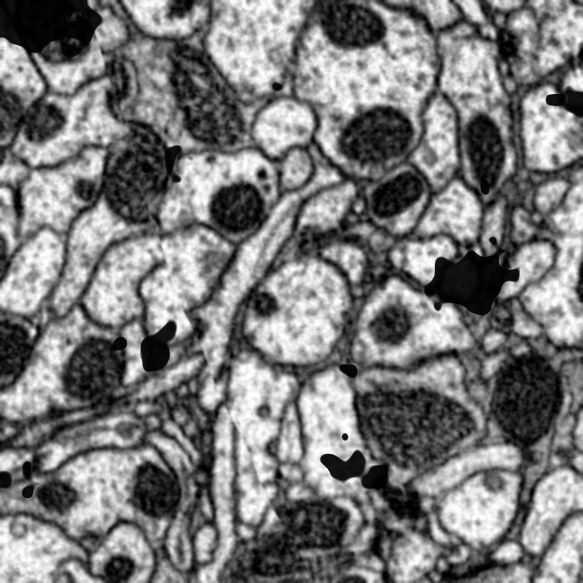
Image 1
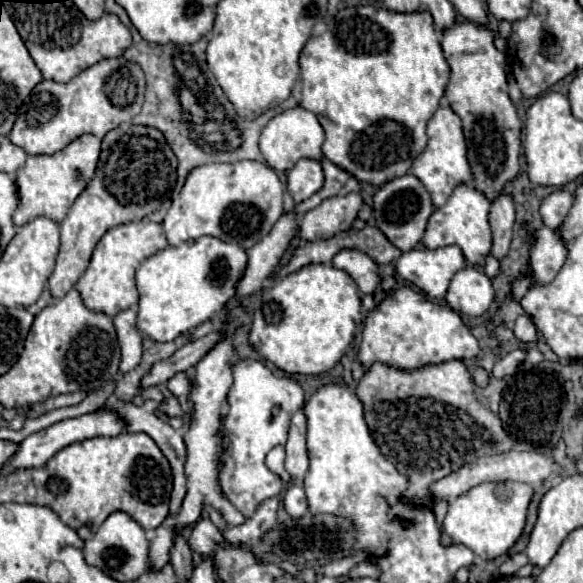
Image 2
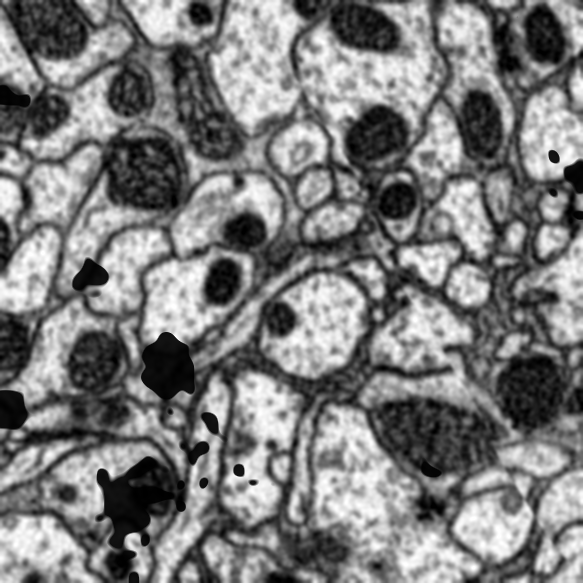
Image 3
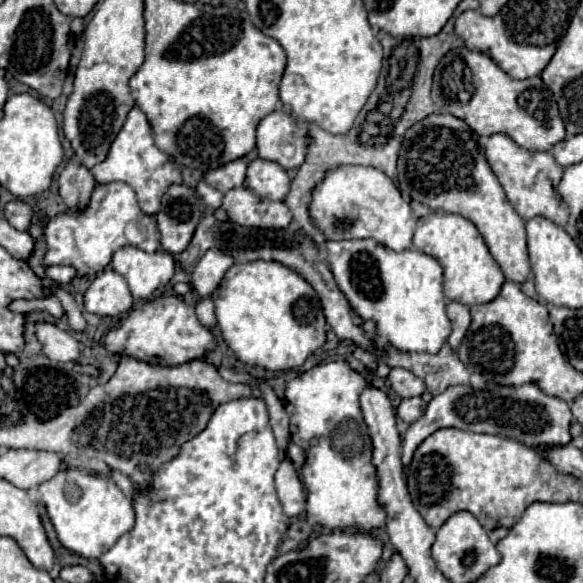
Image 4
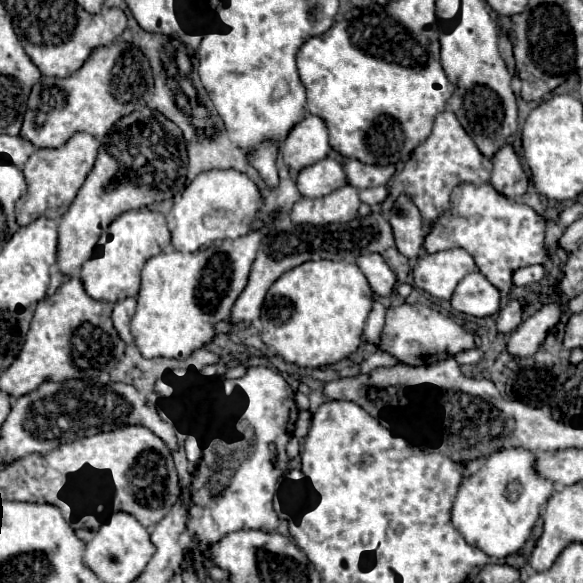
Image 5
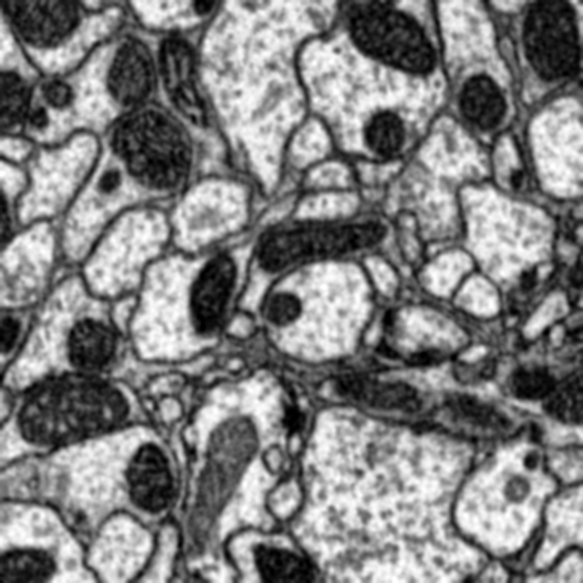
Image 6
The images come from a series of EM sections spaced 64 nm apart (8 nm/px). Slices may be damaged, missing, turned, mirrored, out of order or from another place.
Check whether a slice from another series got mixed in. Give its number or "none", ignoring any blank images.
none

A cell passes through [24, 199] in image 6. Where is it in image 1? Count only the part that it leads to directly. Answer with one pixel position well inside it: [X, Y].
[54, 197]

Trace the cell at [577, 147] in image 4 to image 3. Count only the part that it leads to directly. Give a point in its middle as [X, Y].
[6, 159]

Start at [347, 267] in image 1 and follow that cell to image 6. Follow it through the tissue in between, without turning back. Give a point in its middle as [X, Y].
[387, 283]

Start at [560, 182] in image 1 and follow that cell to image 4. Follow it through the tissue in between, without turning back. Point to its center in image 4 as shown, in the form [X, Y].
[18, 215]

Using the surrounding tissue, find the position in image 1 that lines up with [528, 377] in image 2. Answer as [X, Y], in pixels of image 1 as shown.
[523, 367]

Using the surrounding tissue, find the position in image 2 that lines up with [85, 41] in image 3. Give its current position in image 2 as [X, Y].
[80, 33]

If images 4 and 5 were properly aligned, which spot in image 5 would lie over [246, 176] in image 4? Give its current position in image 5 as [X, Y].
[336, 176]

